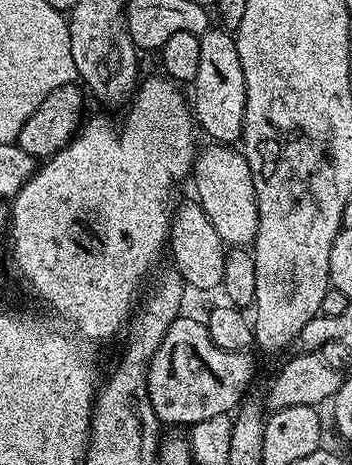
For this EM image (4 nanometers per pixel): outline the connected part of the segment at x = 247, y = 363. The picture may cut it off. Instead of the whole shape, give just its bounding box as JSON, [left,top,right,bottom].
[148,315,256,427]

